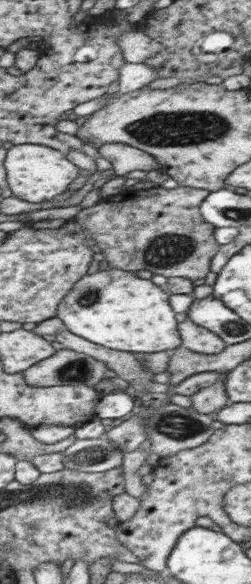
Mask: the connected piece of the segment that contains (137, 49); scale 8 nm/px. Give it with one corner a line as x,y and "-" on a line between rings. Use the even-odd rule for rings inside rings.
139,29
130,33
122,32
122,35
118,36
118,42
121,43
126,63
143,62
164,49
164,45
149,38

